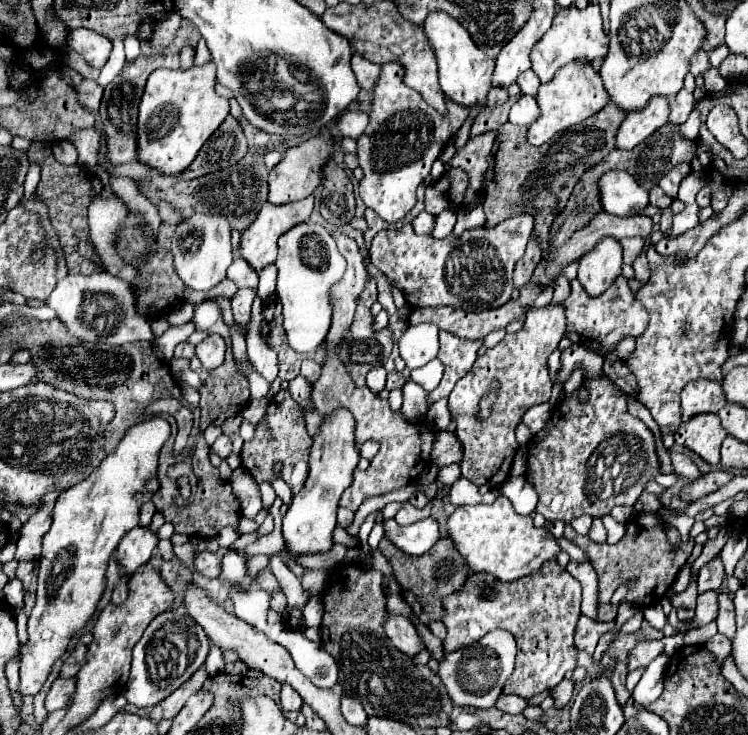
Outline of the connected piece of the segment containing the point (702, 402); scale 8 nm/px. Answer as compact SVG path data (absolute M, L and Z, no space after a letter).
M693 380L681 392L681 412L683 420L701 412L719 412L725 406L725 396L721 394L721 382L713 380Z

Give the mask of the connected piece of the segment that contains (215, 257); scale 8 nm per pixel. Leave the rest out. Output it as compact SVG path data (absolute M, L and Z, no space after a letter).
M195 214L191 218L185 218L175 228L175 234L171 238L171 254L175 258L175 270L179 278L193 290L209 292L215 288L223 278L233 262L233 248L231 248L231 230L223 216L211 216L211 214Z

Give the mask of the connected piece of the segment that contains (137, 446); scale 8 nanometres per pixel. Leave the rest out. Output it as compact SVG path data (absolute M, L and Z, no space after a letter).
M155 416L155 418L149 418L145 422L131 426L127 430L125 438L121 440L121 444L117 446L115 454L107 456L93 470L93 474L89 474L89 478L67 488L57 498L55 508L53 508L53 524L51 524L49 532L43 536L43 554L39 558L37 600L35 600L35 606L27 620L29 640L27 640L27 644L23 644L21 654L19 654L19 658L21 658L19 660L19 676L21 676L19 692L23 696L25 694L35 696L41 690L41 686L47 680L47 676L51 674L51 668L55 666L55 662L67 652L67 646L73 640L73 636L81 628L85 628L85 624L93 618L97 604L103 596L105 584L107 584L105 572L107 572L107 562L109 562L111 554L115 552L123 534L139 524L141 506L145 502L149 502L151 496L159 488L157 454L169 436L171 436L171 424L161 416Z

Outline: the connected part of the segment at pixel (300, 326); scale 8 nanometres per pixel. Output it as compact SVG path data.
M303 222L279 238L275 266L279 268L275 294L283 304L283 326L289 346L295 352L317 350L331 328L335 306L329 290L345 274L345 258L339 254L333 236L321 224Z

